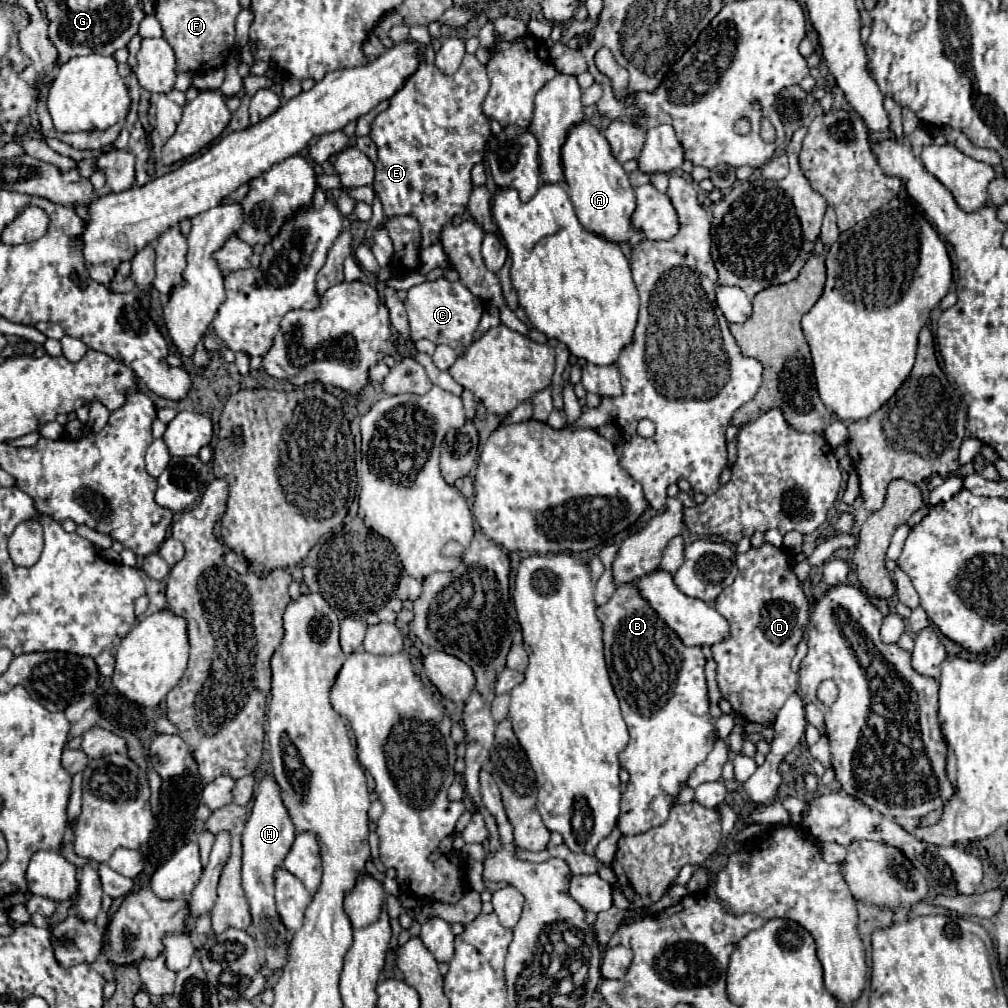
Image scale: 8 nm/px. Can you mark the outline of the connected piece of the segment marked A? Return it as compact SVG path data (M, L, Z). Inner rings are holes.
M582 121L570 131L562 147L562 163L566 175L566 189L574 203L578 221L584 229L612 243L628 243L636 235L640 235L640 229L632 225L636 195L630 185L628 173L614 159L608 141L598 133L594 125Z

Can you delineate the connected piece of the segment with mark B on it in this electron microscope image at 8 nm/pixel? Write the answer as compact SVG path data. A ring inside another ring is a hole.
M634 583L618 585L616 591L614 591L614 595L612 595L612 599L610 599L606 605L602 605L602 607L596 609L596 615L598 615L598 619L600 619L602 627L604 627L604 655L606 655L606 665L608 665L610 681L612 681L612 685L614 685L616 697L620 699L620 709L622 709L624 721L626 721L628 731L630 731L630 743L628 743L628 747L620 753L620 765L630 773L630 781L628 781L626 793L622 795L618 829L620 829L622 835L638 835L638 833L644 833L644 831L648 831L648 829L652 829L652 827L658 827L658 825L666 823L666 819L668 819L668 815L670 815L670 809L674 807L676 795L686 787L686 781L688 781L690 771L694 771L694 767L700 765L700 763L708 757L708 753L712 751L712 747L714 747L714 743L716 743L716 739L718 739L716 733L714 733L714 731L716 731L716 729L714 729L716 719L714 719L714 717L710 715L710 711L708 711L708 695L706 695L706 679L704 679L704 663L706 663L706 659L704 659L700 647L686 647L686 645L678 639L678 635L676 635L670 627L666 627L666 623L654 613L654 609L638 595L638 589L634 587Z

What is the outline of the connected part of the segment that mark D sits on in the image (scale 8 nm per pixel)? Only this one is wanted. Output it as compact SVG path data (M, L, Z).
M764 543L760 549L750 549L744 555L736 557L738 577L726 587L718 599L714 601L714 609L728 621L730 637L712 645L714 661L718 663L718 687L722 697L730 701L732 709L744 719L760 725L772 725L776 713L784 705L784 701L798 689L798 673L790 669L790 661L796 655L796 645L800 643L806 623L808 623L808 599L794 575L794 555L778 549L770 543Z

